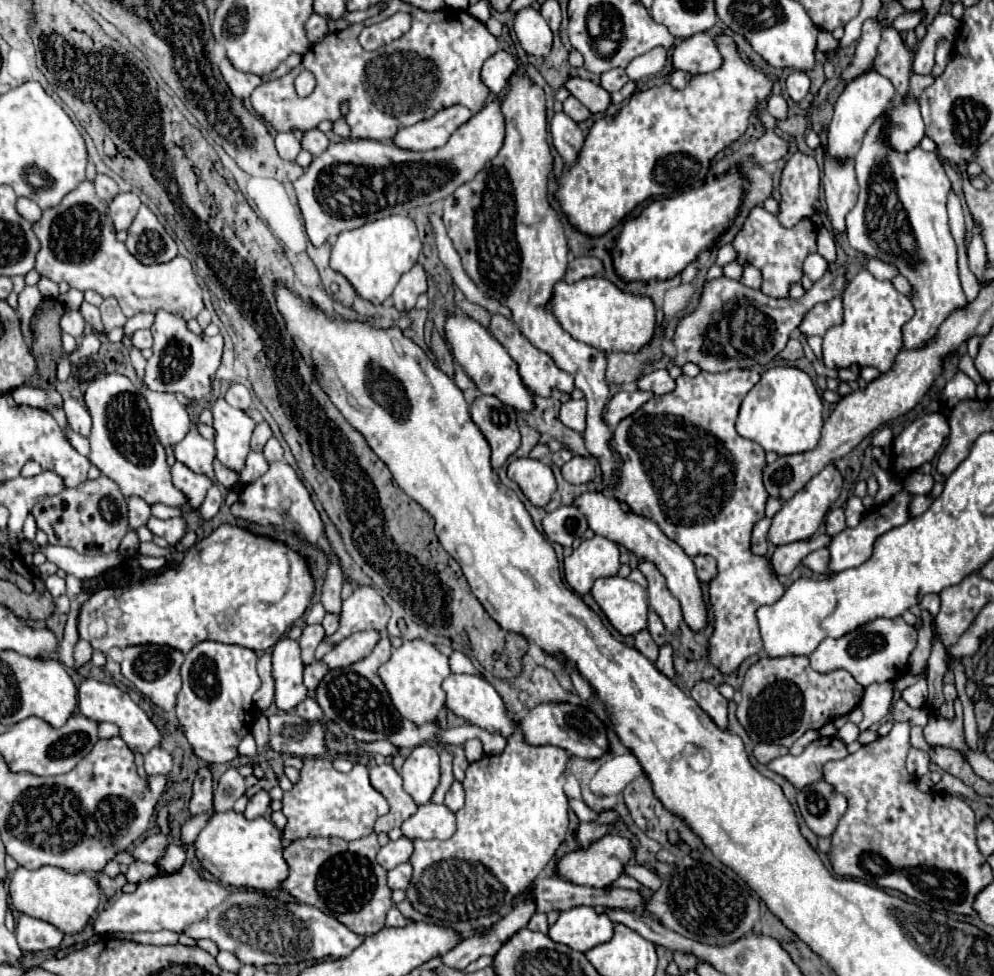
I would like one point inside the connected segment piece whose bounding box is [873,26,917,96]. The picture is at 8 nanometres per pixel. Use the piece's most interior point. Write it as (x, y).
(893, 60)

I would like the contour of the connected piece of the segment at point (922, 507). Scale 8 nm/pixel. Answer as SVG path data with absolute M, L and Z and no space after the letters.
M913 496L911 498L911 518L921 516L931 506L931 502L933 502L933 498L929 498L929 496Z

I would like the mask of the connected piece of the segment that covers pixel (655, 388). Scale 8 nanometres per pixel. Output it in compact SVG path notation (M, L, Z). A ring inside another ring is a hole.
M653 370L649 374L643 374L637 382L639 390L651 390L653 394L661 396L675 388L675 380L669 376L667 370Z

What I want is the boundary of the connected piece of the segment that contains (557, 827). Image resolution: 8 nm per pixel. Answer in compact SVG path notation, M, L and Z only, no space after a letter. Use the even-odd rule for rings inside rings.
M519 730L507 740L501 754L485 754L481 760L469 764L463 780L465 806L457 812L457 832L449 840L413 840L413 878L407 888L407 900L413 908L441 922L463 922L489 914L505 916L515 896L537 878L565 840L569 826L569 800L563 792L567 764L567 750L531 746Z

